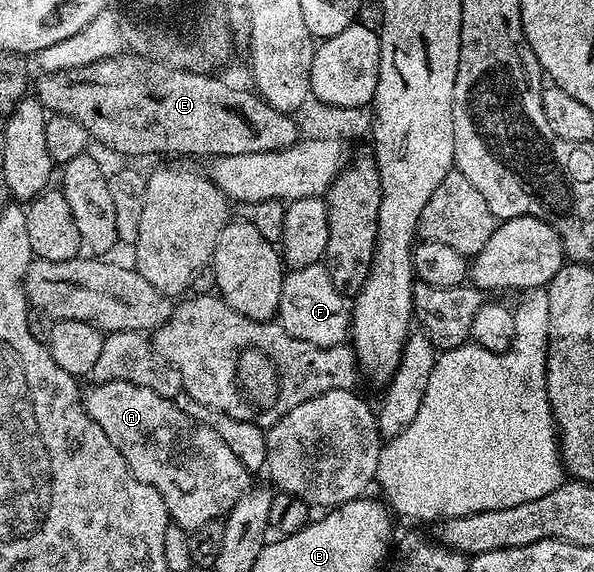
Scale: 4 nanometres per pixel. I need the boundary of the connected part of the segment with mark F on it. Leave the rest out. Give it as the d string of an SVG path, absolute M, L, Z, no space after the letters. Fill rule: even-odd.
M322 263L301 267L295 271L287 270L283 274L276 319L288 333L292 333L292 337L308 341L308 345L317 347L337 347L345 344L351 314L347 296L340 294L336 285L332 285L332 277L328 277L328 269Z

